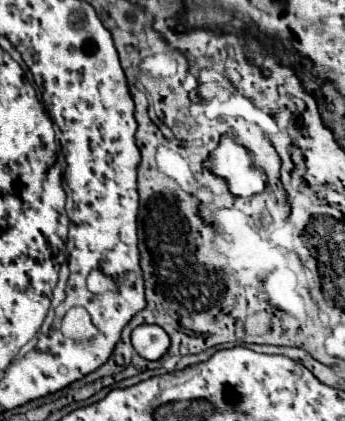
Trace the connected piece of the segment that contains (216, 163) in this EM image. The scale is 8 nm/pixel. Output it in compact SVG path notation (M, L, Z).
M222 136L204 160L204 168L226 180L232 196L256 196L266 190L266 174L254 164L252 156L246 146L236 144L230 136Z

